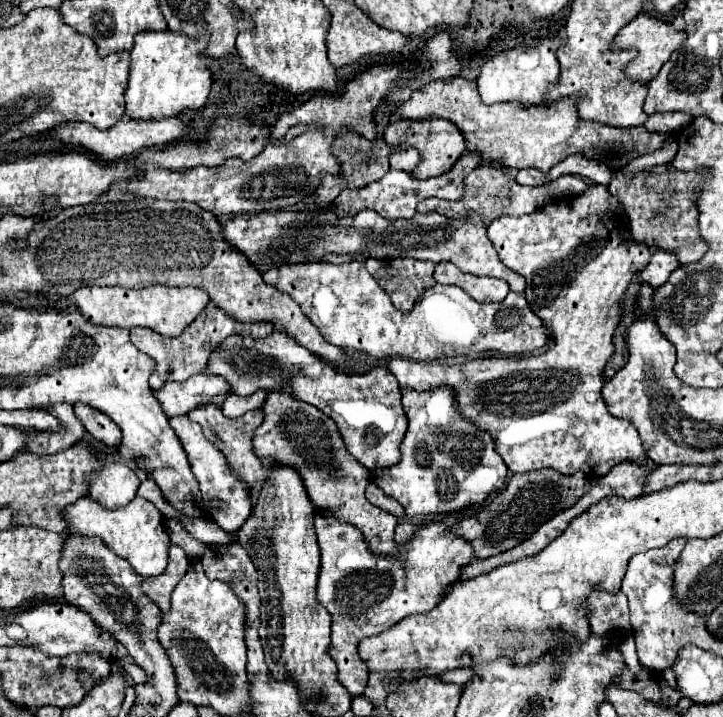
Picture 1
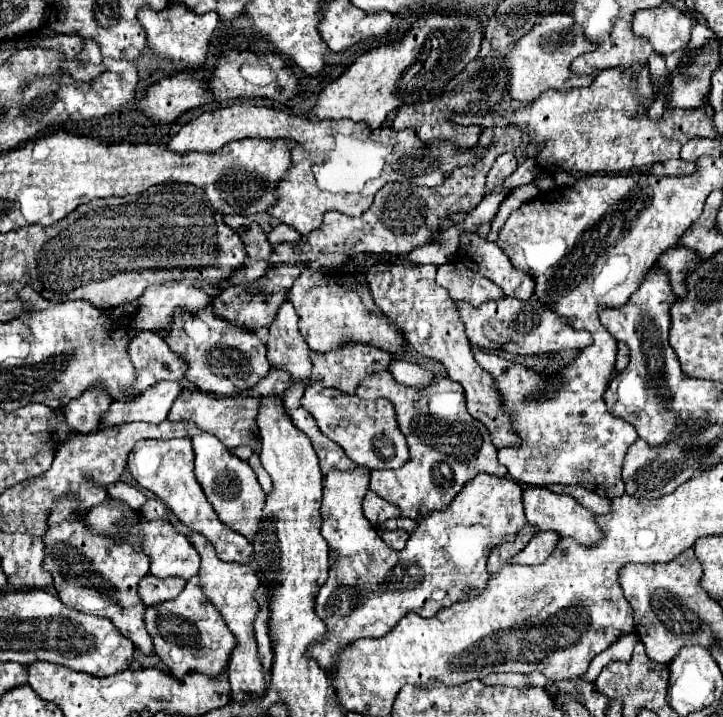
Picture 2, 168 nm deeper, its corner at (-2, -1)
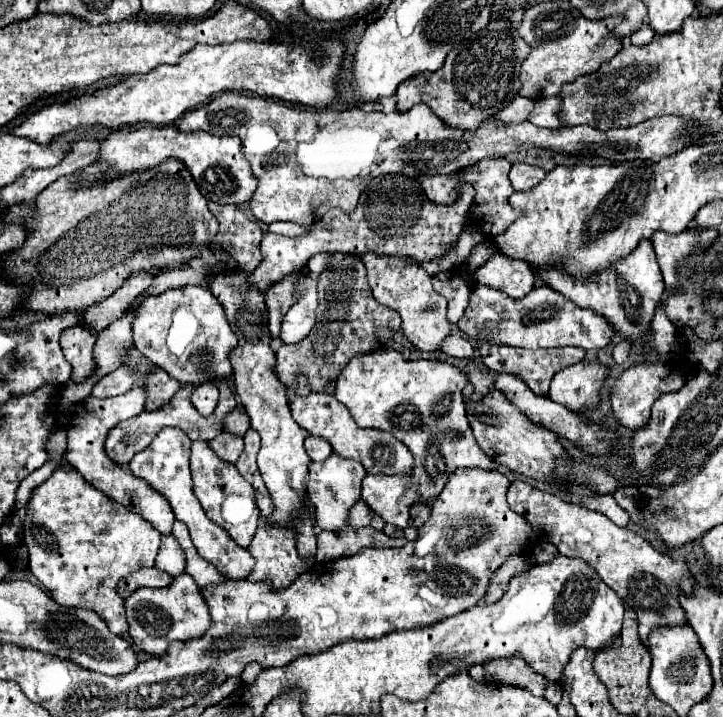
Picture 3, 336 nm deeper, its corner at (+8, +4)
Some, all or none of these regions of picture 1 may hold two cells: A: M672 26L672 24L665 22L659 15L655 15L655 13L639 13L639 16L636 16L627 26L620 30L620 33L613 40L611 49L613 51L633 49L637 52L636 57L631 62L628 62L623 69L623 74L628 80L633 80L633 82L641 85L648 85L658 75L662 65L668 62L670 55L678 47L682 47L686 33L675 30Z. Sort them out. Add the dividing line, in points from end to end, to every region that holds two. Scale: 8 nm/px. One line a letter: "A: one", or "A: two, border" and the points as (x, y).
A: one

